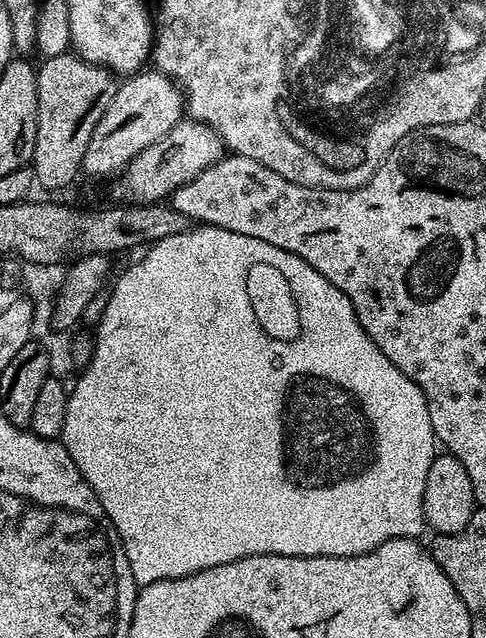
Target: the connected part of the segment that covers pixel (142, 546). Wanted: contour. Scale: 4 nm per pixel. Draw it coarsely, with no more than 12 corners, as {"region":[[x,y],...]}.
{"region":[[288,249],[123,270],[62,444],[137,586],[425,532],[423,388]]}

